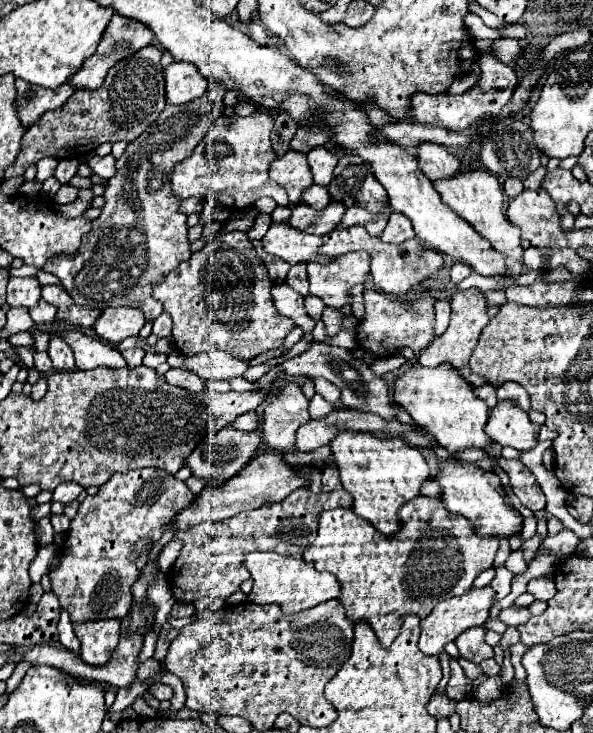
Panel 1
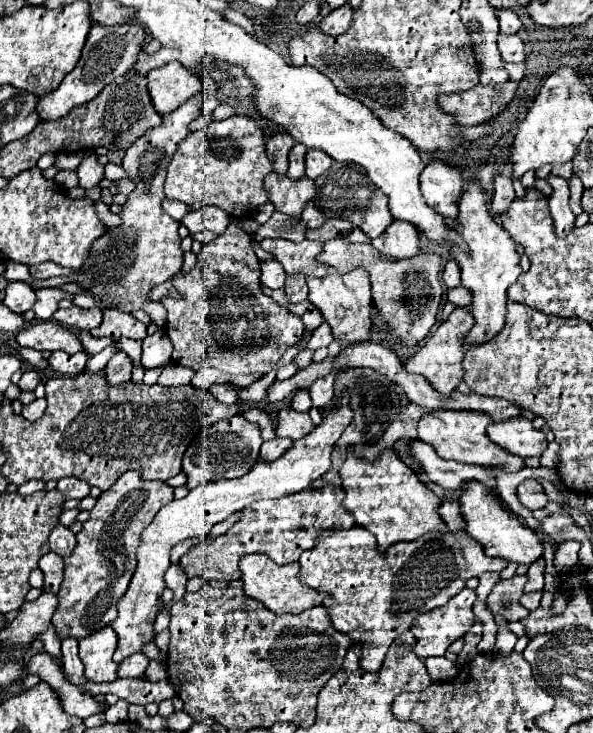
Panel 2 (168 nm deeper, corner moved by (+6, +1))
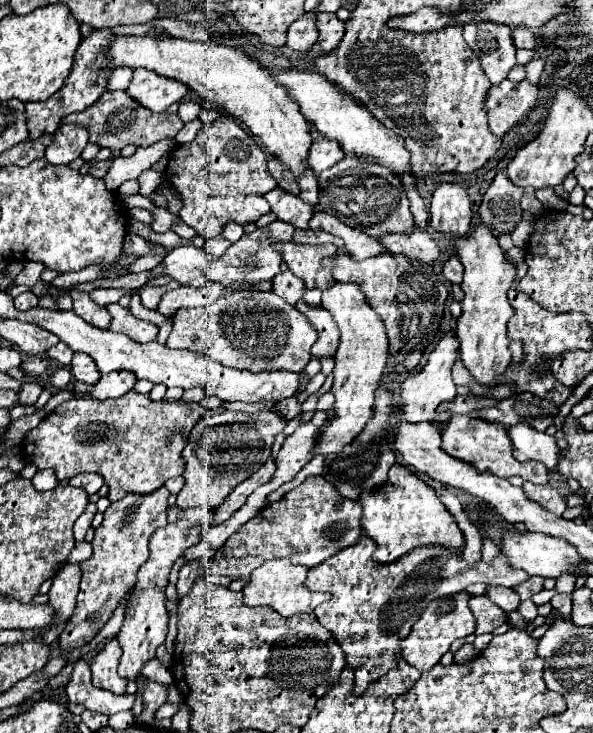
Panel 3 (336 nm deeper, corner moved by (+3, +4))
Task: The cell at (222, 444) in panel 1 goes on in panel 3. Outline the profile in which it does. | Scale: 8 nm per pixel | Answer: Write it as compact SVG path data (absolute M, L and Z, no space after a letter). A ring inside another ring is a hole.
M264 410L248 416L244 422L226 422L226 414L212 416L200 420L196 428L190 432L188 444L182 450L182 458L186 462L184 470L184 488L178 494L178 508L216 508L226 496L246 478L250 478L270 456L274 436L284 430L286 422L274 412Z

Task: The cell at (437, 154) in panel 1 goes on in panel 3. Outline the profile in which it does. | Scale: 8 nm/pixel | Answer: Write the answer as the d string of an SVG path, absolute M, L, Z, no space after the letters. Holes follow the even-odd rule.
M440 182L434 188L430 202L430 224L434 230L460 238L470 232L472 204L466 188L454 182Z

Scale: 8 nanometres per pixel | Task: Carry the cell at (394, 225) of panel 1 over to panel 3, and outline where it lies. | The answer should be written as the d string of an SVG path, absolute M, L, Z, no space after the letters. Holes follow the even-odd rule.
M414 226L410 234L382 234L378 240L386 248L386 252L404 254L416 260L424 260L426 264L432 264L440 256L440 248L432 240L432 236L418 226Z

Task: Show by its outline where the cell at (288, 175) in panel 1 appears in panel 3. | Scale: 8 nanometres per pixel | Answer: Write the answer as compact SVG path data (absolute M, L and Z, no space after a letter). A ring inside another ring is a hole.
M274 188L270 190L266 196L264 196L272 208L272 212L288 222L288 224L294 224L294 228L300 228L300 230L308 230L308 222L314 214L314 208L312 204L304 202L302 198L282 190L282 188Z

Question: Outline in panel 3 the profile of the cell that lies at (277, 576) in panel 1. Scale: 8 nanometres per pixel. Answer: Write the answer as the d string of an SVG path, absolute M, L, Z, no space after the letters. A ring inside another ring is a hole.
M272 558L266 560L262 566L258 566L252 576L250 582L244 586L244 602L252 608L256 606L270 606L276 612L280 612L282 616L294 616L294 614L302 614L302 612L314 612L314 608L326 600L330 600L330 594L320 594L320 592L312 592L304 586L306 580L306 572L308 568L298 566L298 564L290 564L290 560L284 558Z

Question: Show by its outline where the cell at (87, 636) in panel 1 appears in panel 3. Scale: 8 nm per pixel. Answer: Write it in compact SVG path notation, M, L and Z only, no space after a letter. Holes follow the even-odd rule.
M112 638L110 642L104 644L104 648L90 660L90 668L92 668L92 684L96 688L104 688L110 690L114 694L124 694L128 680L118 676L116 668L118 668L118 658L120 658L120 644L116 638Z

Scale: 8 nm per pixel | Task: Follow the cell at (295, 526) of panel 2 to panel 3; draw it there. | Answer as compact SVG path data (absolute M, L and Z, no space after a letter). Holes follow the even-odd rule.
M322 476L306 478L296 490L288 492L282 500L264 506L252 520L240 526L238 532L232 534L206 562L208 574L226 576L230 580L250 578L252 570L270 558L290 558L292 564L312 568L340 552L340 548L356 544L362 536L360 518L360 502L344 498Z

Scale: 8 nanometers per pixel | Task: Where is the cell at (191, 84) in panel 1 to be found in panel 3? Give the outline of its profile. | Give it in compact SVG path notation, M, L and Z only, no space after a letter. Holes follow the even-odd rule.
M138 68L134 70L134 78L126 92L130 92L134 100L144 104L144 108L152 112L164 112L174 102L180 102L190 92L190 88L186 88L186 84L178 80Z

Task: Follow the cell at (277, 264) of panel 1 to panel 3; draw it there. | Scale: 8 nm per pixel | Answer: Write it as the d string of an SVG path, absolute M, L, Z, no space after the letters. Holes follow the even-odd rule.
M290 270L276 274L276 278L272 280L274 284L274 294L278 294L280 298L284 298L288 304L296 304L298 300L302 300L302 292L304 292L304 282L296 276L292 276Z

